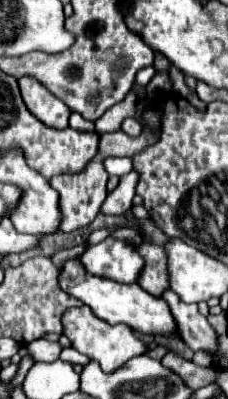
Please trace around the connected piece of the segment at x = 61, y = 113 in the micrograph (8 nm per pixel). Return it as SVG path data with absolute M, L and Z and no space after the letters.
M22 76L18 84L26 106L30 108L30 112L34 112L34 116L38 116L38 120L52 128L68 126L70 108L62 100L58 100L42 82L38 84L34 76Z

